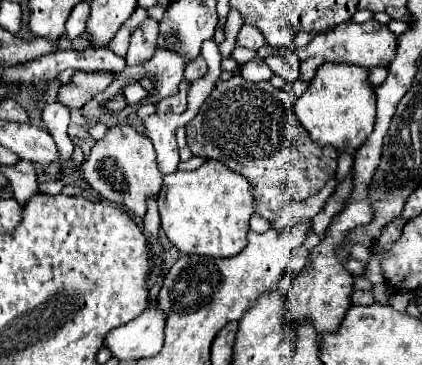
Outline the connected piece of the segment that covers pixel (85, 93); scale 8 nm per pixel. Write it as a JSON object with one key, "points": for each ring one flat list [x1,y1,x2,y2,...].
{"points":[[76,72,72,82,60,88,58,102,68,108,82,108,96,94,104,92,116,78,118,74,114,72]]}

